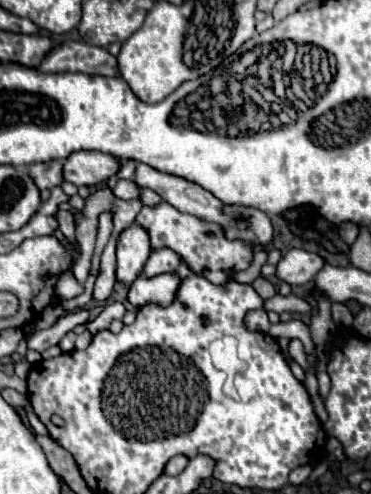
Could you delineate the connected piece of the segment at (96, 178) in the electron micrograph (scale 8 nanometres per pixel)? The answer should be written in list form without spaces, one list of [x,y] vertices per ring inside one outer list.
[[[79,150],[65,158],[63,180],[75,186],[99,186],[119,170],[119,162],[103,152]]]

